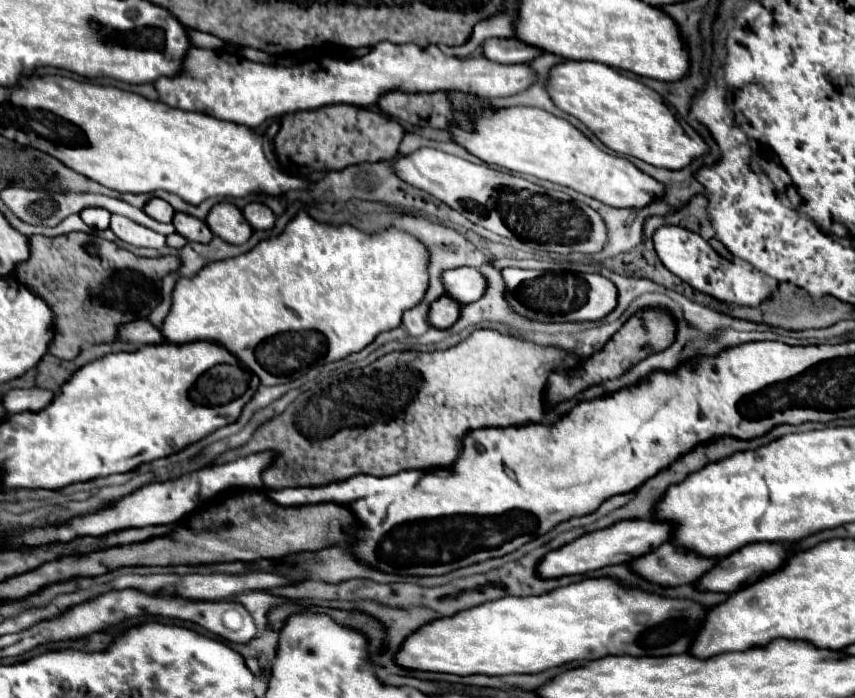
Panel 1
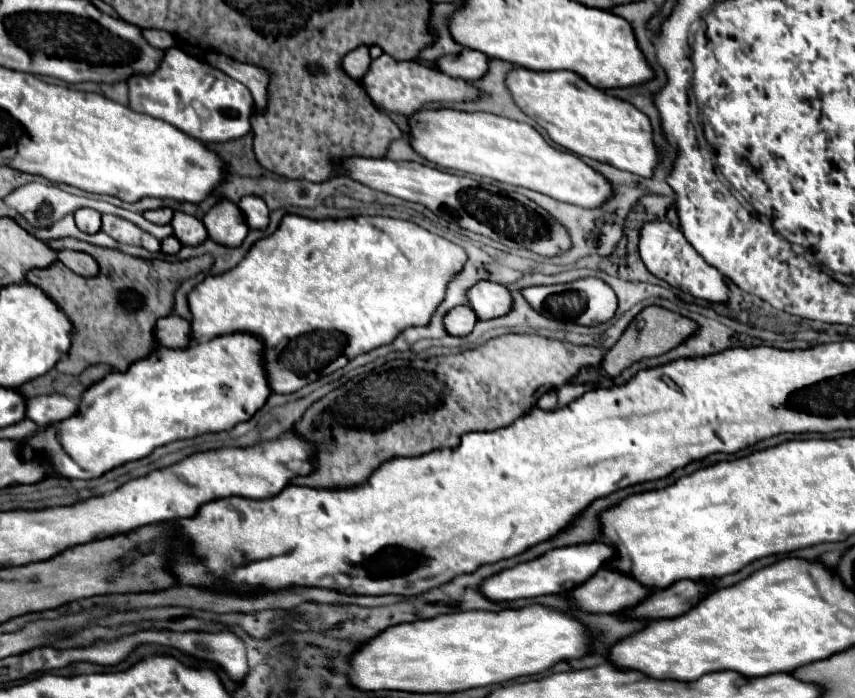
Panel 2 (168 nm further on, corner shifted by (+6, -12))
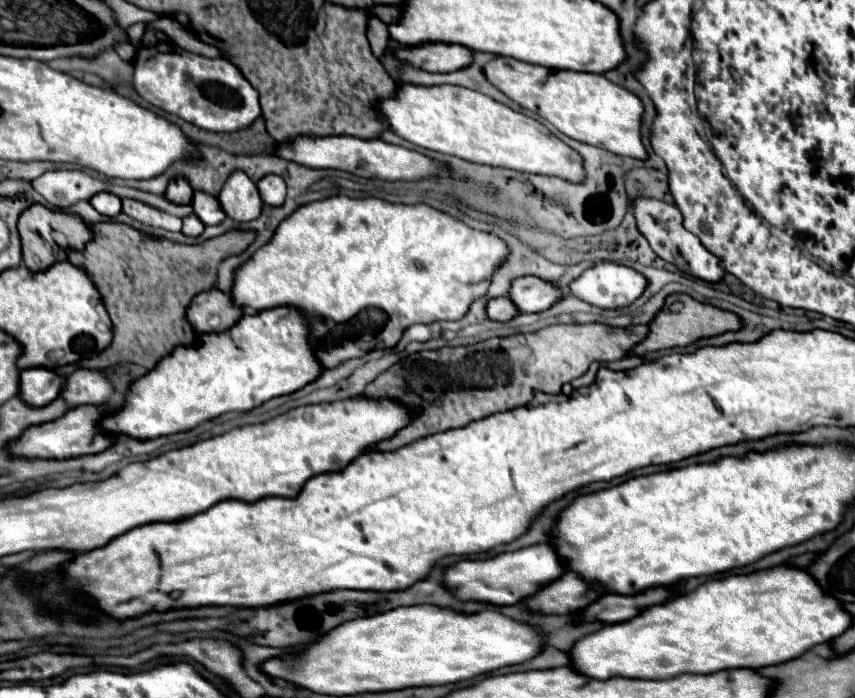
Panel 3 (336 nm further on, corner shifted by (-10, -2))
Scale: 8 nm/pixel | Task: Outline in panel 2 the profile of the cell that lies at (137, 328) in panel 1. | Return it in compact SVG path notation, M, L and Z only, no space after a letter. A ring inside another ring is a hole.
M168 315L158 319L154 339L160 347L168 349L184 349L190 343L190 323L176 315Z

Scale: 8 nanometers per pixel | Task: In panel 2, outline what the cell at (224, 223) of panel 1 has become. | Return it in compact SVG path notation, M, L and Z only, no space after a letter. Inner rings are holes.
M222 199L218 205L214 205L206 215L204 215L204 225L208 229L208 235L214 243L228 245L228 247L238 247L244 237L248 235L248 225L244 223L244 215L238 209L236 203Z

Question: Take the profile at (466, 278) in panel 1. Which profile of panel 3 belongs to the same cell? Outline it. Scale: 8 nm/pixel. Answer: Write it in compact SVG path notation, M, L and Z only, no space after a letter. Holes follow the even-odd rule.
M520 277L512 283L510 299L522 313L540 313L562 299L556 283L540 277Z

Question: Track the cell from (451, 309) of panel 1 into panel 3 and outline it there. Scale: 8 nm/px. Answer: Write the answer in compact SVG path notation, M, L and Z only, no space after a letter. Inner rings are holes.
M498 297L498 299L492 299L486 307L486 313L490 319L494 321L510 321L514 319L516 315L520 315L518 307L512 303L510 297Z

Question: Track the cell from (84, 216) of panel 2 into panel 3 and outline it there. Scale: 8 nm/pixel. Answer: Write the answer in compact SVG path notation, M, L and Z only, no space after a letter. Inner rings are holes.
M96 193L96 197L90 199L92 207L108 217L114 217L120 213L120 197L112 195L112 193Z

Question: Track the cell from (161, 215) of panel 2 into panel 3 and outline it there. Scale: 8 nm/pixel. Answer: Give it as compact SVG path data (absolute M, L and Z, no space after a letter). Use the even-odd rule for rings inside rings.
M176 177L168 183L168 189L166 189L166 197L174 203L180 203L180 205L186 205L192 201L192 193L194 189L188 185L188 181L184 181L184 177Z

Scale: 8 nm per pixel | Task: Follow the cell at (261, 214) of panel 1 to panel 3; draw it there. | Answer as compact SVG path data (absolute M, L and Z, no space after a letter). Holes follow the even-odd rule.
M272 173L272 175L266 175L264 179L258 181L258 191L260 191L264 205L280 207L284 203L284 197L286 197L286 183L280 175Z

